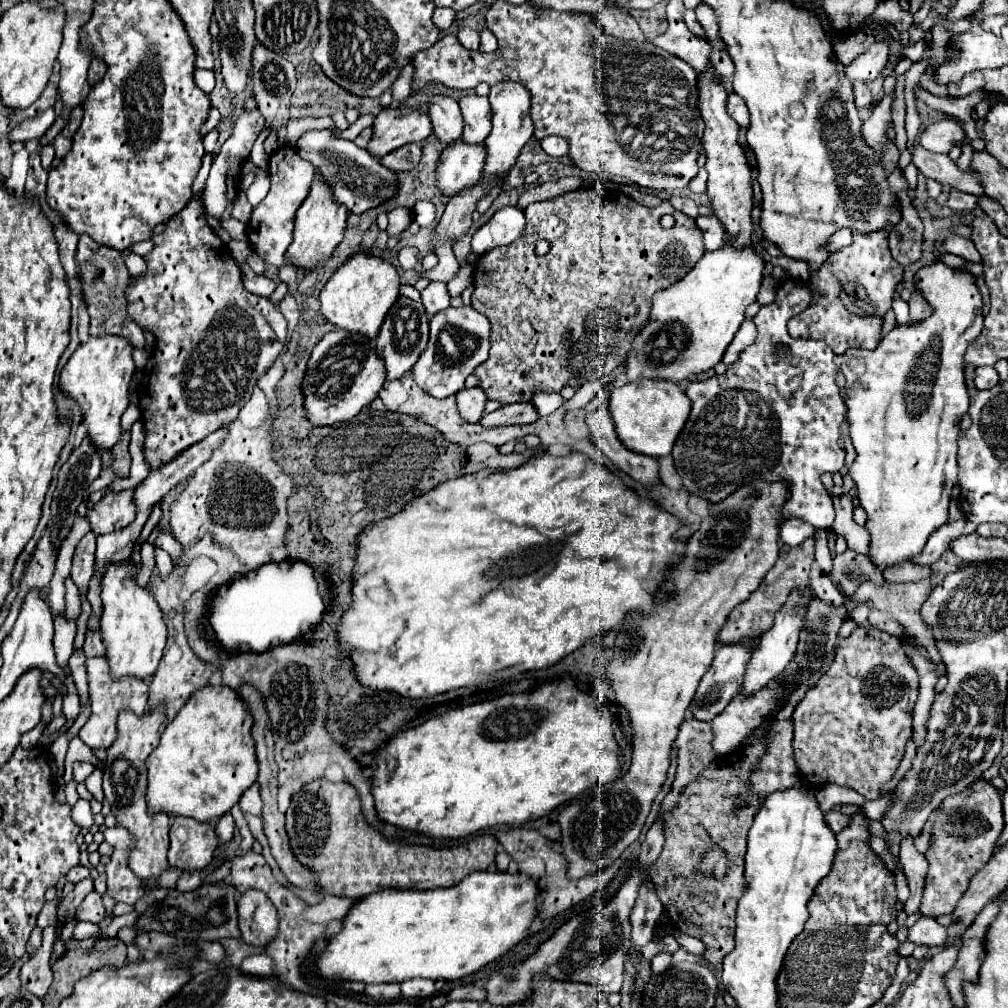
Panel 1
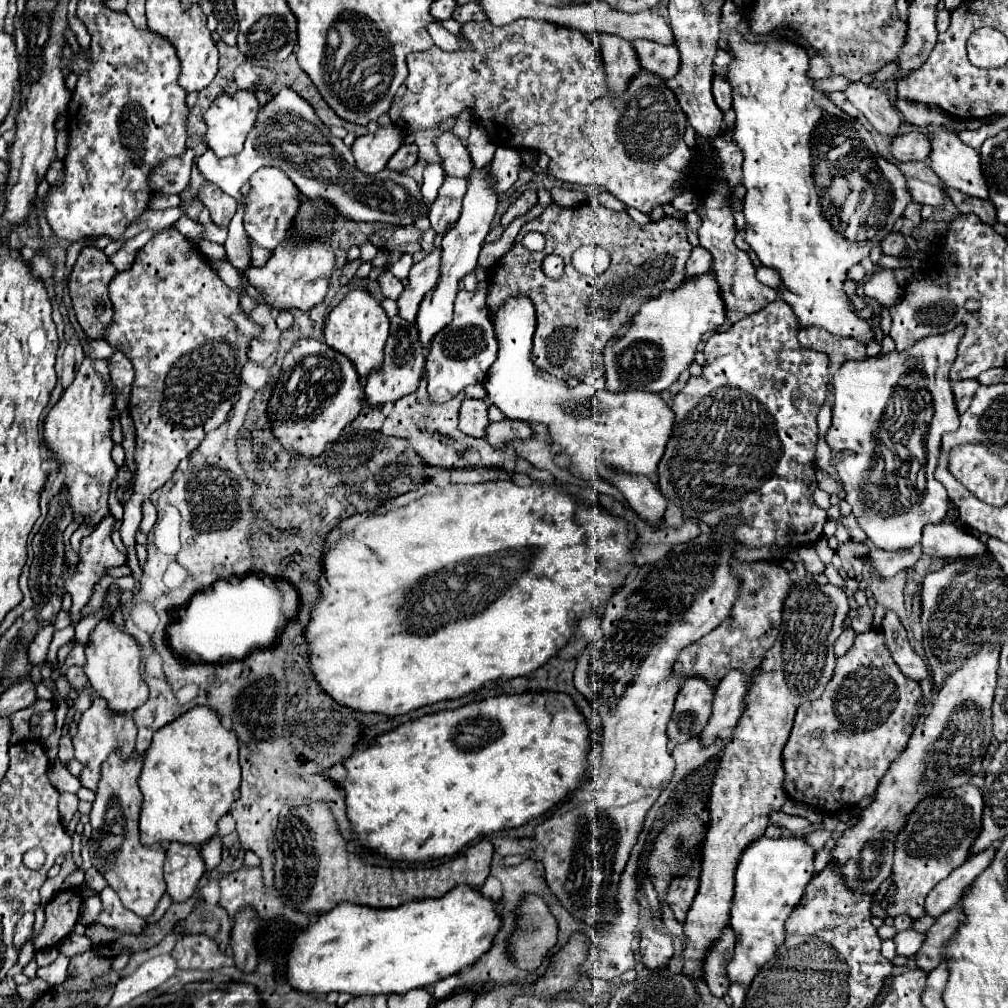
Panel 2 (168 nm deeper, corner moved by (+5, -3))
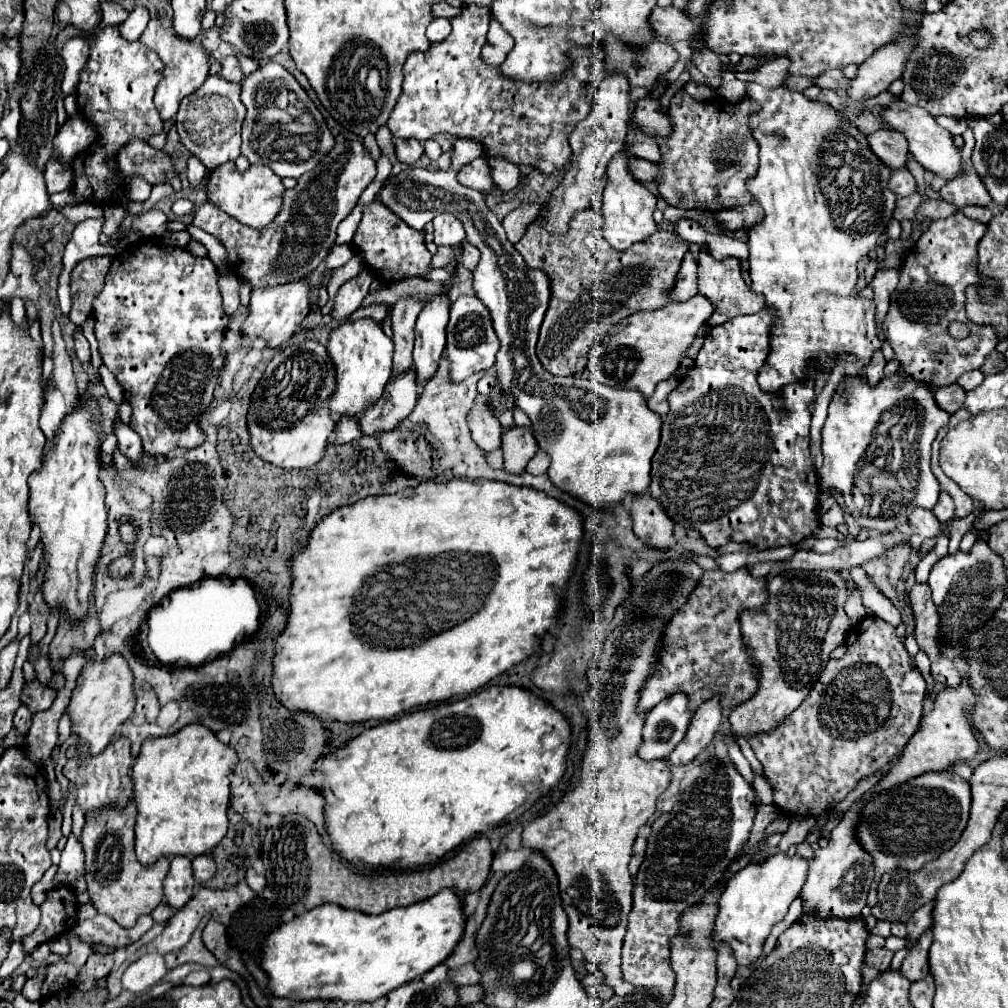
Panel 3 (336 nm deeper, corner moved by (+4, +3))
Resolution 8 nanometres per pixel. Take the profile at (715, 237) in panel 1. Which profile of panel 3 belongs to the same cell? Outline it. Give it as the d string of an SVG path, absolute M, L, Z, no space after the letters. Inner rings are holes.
M686 253L682 267L678 271L676 285L668 297L670 301L686 301L696 293L698 293L698 261L692 257L692 253Z

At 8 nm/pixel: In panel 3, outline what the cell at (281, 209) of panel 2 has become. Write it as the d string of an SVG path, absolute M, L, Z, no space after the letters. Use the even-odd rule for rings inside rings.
M228 161L208 177L208 199L224 213L232 215L234 219L252 229L264 229L276 219L284 191L286 189L282 185L282 179L264 165L252 165L246 173L238 173L236 165Z

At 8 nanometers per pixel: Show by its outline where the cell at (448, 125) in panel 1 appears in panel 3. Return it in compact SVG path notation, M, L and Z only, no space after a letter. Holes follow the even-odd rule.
M474 159L468 165L464 165L464 169L460 169L458 181L462 185L468 185L472 189L482 189L482 191L492 191L494 187L494 181L488 171L488 163L480 159Z

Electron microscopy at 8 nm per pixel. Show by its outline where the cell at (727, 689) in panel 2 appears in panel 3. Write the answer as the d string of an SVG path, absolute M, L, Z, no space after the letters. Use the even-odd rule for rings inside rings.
M716 695L696 709L686 737L676 745L676 749L668 757L670 765L682 765L696 759L702 753L702 749L708 743L712 743L714 735L720 729L720 723L722 723L722 705L720 695Z

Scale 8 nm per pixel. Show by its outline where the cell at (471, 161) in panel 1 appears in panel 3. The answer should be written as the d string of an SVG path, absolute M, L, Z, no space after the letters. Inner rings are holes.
M442 213L434 221L434 243L436 245L460 245L464 241L464 227L452 213Z

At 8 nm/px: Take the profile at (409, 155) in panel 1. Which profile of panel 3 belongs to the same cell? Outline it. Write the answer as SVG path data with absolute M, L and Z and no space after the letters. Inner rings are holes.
M412 139L412 141L394 141L394 145L396 145L398 161L402 161L406 165L412 165L424 153L424 145L416 139Z

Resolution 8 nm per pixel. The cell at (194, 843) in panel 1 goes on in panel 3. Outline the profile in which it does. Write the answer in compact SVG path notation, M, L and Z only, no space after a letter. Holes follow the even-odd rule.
M172 857L170 871L164 879L164 899L172 907L184 907L194 895L194 873L190 857Z

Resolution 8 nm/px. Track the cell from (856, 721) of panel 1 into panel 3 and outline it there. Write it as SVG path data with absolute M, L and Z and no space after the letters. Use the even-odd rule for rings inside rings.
M866 617L856 623L846 639L846 655L826 663L824 673L820 673L820 681L816 681L802 705L774 731L748 741L756 759L764 767L764 775L774 787L774 805L798 817L818 815L844 801L864 777L874 775L880 769L888 769L896 755L902 753L908 739L918 731L924 697L926 679L914 669L912 657L904 649L904 643L896 637L894 627L878 617Z

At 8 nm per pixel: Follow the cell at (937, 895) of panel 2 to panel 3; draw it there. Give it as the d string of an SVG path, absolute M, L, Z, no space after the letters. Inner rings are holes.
M930 901L928 905L924 905L924 907L920 907L920 909L916 909L916 913L912 913L912 917L910 917L910 921L906 923L906 927L908 927L908 937L912 939L912 941L916 941L930 925L932 925L932 911L934 911L934 901Z

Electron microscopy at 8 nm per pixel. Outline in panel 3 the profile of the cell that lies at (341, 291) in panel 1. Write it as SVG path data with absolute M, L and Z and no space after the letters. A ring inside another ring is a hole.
M364 317L356 321L346 319L330 331L328 353L336 365L336 391L332 393L332 401L330 401L332 413L334 415L354 415L354 417L362 415L372 401L380 399L384 385L392 377L392 339L382 331L382 323L372 317Z

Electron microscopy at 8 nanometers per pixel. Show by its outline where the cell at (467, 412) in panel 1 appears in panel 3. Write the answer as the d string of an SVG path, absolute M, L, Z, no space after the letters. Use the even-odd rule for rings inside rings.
M478 399L474 401L472 409L468 411L468 427L472 433L472 439L478 443L480 449L484 449L486 453L494 451L496 447L500 447L500 437L502 437L502 425L500 421L494 417L492 407L488 405L488 401Z

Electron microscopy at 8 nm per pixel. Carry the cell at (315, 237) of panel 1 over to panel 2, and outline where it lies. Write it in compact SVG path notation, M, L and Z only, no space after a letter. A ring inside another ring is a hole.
M285 239L283 245L279 245L273 251L273 257L267 261L265 267L249 267L247 277L251 285L263 295L263 303L269 305L275 311L309 311L317 303L323 301L327 289L331 271L335 267L333 249L325 247L323 241L309 241L305 245L295 243L293 239Z

